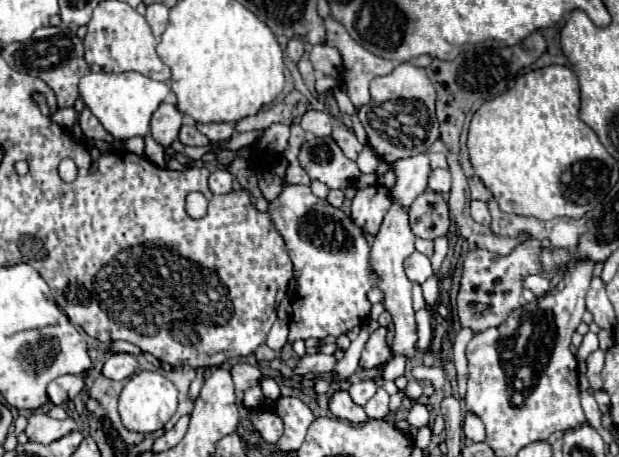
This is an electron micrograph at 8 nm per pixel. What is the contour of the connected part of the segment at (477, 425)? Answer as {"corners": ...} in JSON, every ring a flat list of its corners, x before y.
{"corners":[[466,411,466,417,464,417,464,435,468,439,472,439,472,441,484,441,486,439,484,423,472,411]]}

